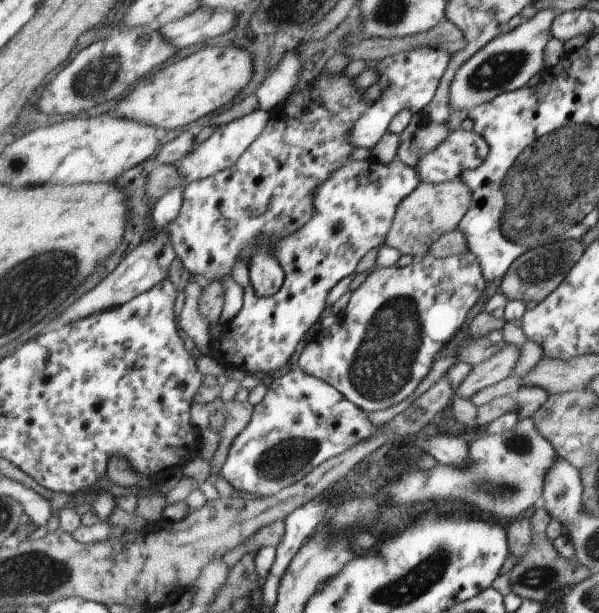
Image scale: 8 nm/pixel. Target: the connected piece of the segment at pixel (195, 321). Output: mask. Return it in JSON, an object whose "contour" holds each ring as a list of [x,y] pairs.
{"contour":[[[196,283],[185,284],[183,306],[177,324],[182,334],[192,339],[195,348],[205,356],[212,338],[209,333],[209,323],[199,313],[201,291],[202,289]]]}

